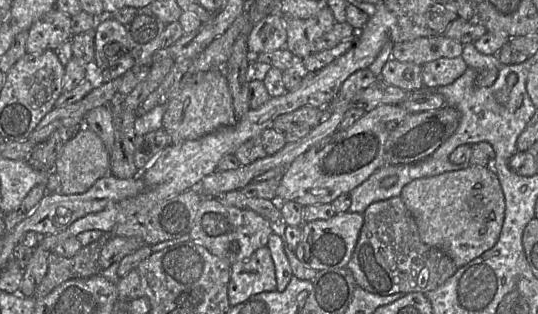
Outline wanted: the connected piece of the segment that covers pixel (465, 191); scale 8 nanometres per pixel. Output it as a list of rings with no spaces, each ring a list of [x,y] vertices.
[[[467,166],[406,184],[400,198],[411,212],[421,240],[445,252],[460,268],[498,241],[505,215],[505,198],[492,168]]]

